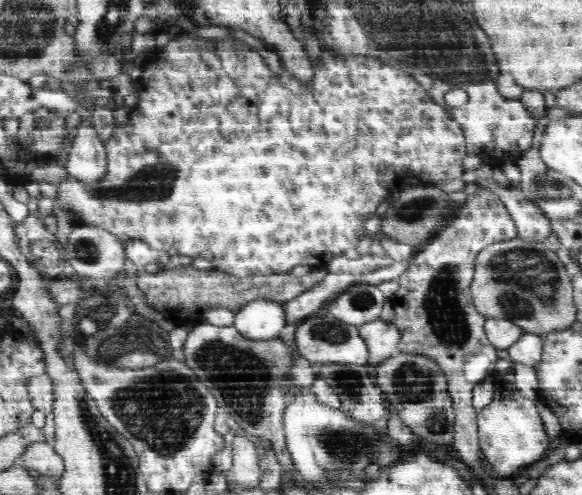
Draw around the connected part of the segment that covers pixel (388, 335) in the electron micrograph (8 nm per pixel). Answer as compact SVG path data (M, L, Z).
M378 319L359 326L358 330L368 349L369 364L378 365L400 353L400 331L396 329L393 321Z

